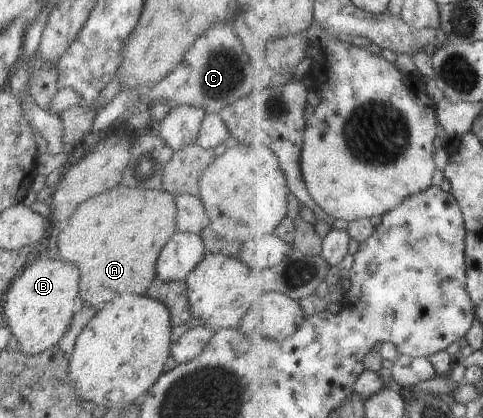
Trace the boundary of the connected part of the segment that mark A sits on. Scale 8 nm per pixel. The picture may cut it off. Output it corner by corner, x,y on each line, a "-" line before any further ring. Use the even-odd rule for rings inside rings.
118,186
84,200
68,220
68,228
60,232
57,240
61,260
74,264
80,272
79,302
100,309
101,306
123,294
145,295
156,280
156,260
160,251
177,231
177,208
173,195
156,189

